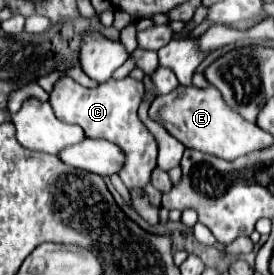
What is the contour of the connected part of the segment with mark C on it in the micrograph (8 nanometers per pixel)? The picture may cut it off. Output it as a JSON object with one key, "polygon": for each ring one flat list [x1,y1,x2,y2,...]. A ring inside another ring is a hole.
{"polygon":[[60,77,50,93,50,105,56,117,64,123,76,123,84,129,86,137,92,139,106,139,124,149,124,167,118,171,124,185,132,189,144,189,150,183,150,175,156,167,156,153,158,145,146,125,138,119,138,105,144,97,144,83,132,77,124,77,120,81,110,79,94,89,82,87,70,77]]}

